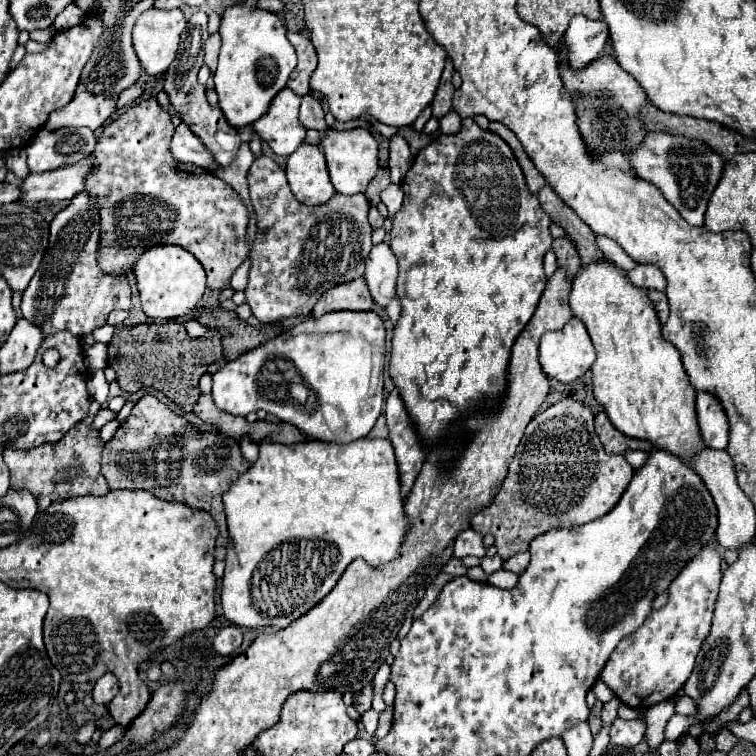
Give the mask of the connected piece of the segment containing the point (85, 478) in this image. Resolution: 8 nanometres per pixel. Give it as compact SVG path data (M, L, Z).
M76 424L60 442L44 444L32 450L16 452L12 448L4 450L4 460L10 468L10 488L12 490L28 490L34 494L38 502L38 510L44 512L50 504L72 496L100 496L110 492L108 482L100 474L100 458L102 458L104 442L98 438L98 432L92 426Z

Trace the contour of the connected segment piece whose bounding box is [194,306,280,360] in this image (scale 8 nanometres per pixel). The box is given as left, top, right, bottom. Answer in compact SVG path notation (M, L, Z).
M202 306L194 316L198 322L214 326L222 334L222 348L226 360L236 360L238 354L256 348L256 344L262 344L280 334L278 328L252 328L248 322L240 320L232 310L208 310Z

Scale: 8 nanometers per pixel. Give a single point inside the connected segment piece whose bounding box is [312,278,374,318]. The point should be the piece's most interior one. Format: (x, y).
(354, 295)

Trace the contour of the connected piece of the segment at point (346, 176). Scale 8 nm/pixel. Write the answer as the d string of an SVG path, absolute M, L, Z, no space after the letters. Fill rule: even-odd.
M356 128L356 130L328 130L328 132L320 132L322 142L320 148L326 156L328 162L328 172L330 172L330 180L336 188L336 192L342 194L358 194L358 192L366 192L368 184L372 182L372 178L376 176L380 164L378 164L378 142L376 138L364 130L364 128Z

